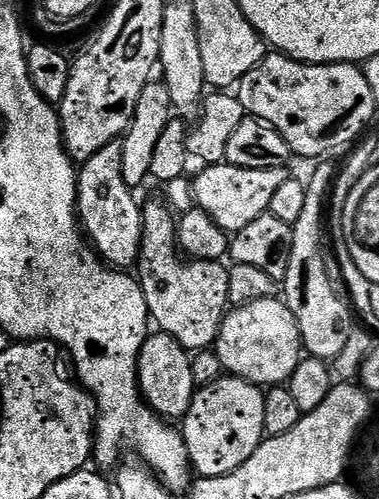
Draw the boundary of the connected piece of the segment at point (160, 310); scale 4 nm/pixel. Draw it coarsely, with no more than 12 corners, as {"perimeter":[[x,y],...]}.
{"perimeter":[[143,202],[136,278],[157,330],[213,348],[225,262],[185,258],[175,212]]}

